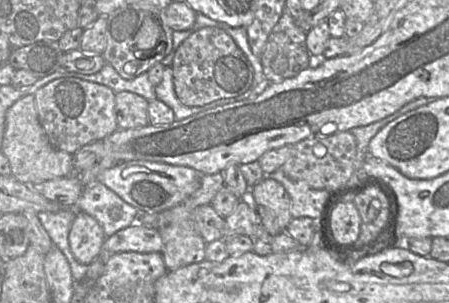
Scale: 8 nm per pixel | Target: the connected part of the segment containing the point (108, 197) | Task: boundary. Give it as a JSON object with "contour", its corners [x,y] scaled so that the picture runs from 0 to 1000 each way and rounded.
{"contour":[[[212,601],[194,614],[194,624],[171,663],[167,693],[205,713],[225,743],[236,782],[294,746],[307,729],[310,710],[296,680],[281,670],[256,634],[223,601]]]}

